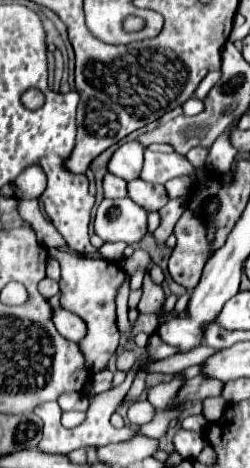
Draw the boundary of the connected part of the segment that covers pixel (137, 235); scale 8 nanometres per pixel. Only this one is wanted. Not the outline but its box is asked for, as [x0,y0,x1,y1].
[94,198,148,244]

